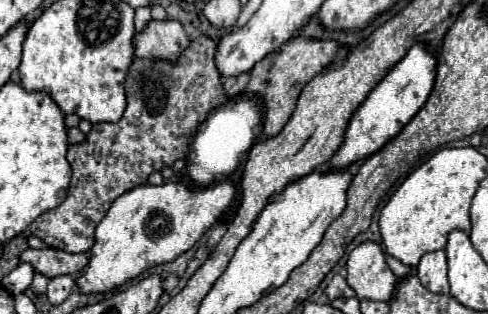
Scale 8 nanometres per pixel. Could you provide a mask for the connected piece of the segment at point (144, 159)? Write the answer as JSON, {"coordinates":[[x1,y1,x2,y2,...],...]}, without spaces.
{"coordinates":[[199,36,181,54,177,64,135,58,125,78,127,108,121,120,115,124,93,124,83,144,69,146,67,160,73,176,67,198,61,206,41,214,29,226,29,232,69,254,91,250,95,244,95,228,107,214,111,202,119,194,145,184,151,172,173,166,175,160,185,158,201,122,227,100,221,76,215,70,213,52,215,40]]}

